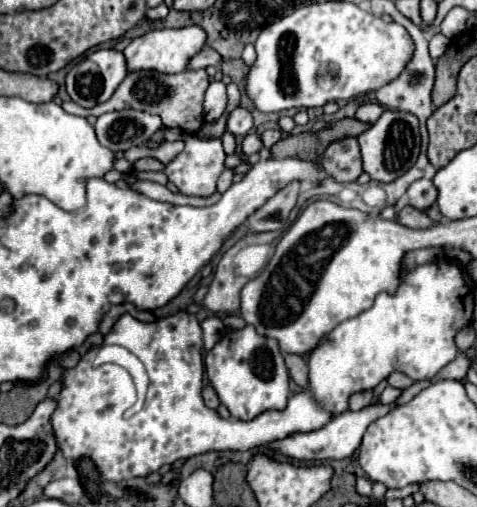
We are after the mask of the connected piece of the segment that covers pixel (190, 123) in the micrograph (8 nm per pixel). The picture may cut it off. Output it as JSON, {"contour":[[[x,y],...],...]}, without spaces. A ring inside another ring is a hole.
{"contour":[[[155,70],[131,72],[107,102],[93,108],[93,116],[133,108],[157,114],[165,128],[179,128],[183,130],[183,134],[197,134],[199,128],[203,126],[203,98],[207,88],[209,88],[209,76],[205,70],[185,70],[179,74],[161,74]]]}

